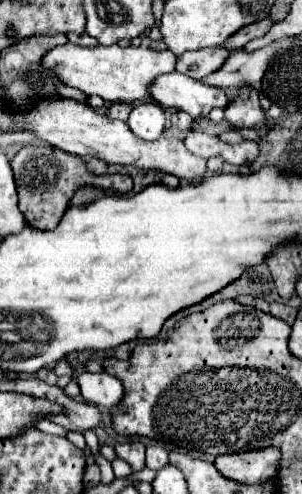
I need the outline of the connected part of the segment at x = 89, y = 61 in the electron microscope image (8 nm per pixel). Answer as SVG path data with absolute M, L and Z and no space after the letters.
M64 44L46 54L42 58L42 66L52 70L58 80L70 88L76 88L84 92L86 96L100 96L106 102L150 102L148 94L148 84L158 76L166 72L174 72L176 66L176 56L170 50L148 50L142 46L94 46L94 48L84 48L84 46L74 46L74 44Z

